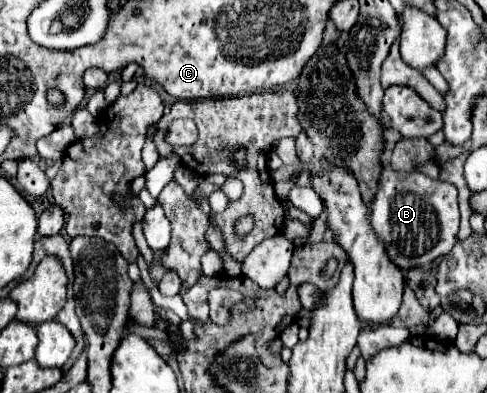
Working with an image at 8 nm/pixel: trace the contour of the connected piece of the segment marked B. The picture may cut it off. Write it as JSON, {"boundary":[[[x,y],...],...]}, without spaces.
{"boundary":[[[384,170],[378,186],[378,194],[370,208],[370,224],[374,226],[374,232],[382,242],[386,242],[386,252],[390,254],[390,260],[402,270],[410,268],[426,268],[434,258],[448,254],[452,246],[458,242],[458,224],[460,224],[460,212],[458,212],[458,190],[456,186],[450,186],[450,182],[432,180],[420,172],[394,172]]]}

